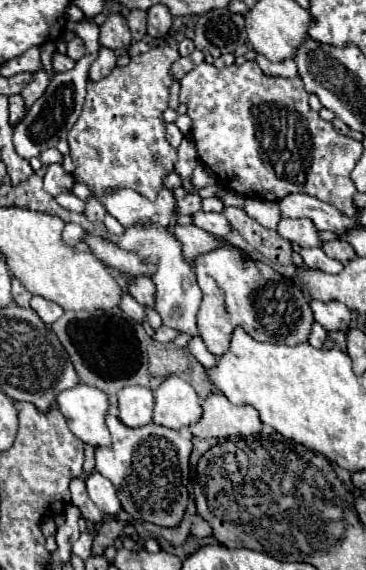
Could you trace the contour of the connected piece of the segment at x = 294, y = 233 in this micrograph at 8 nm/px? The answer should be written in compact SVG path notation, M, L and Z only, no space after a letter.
M282 218L280 224L278 224L278 234L292 242L292 244L298 244L300 248L312 248L312 246L320 246L320 240L318 240L318 230L314 228L314 224L310 220L304 220L304 218L298 218L298 220L292 220L292 218Z

